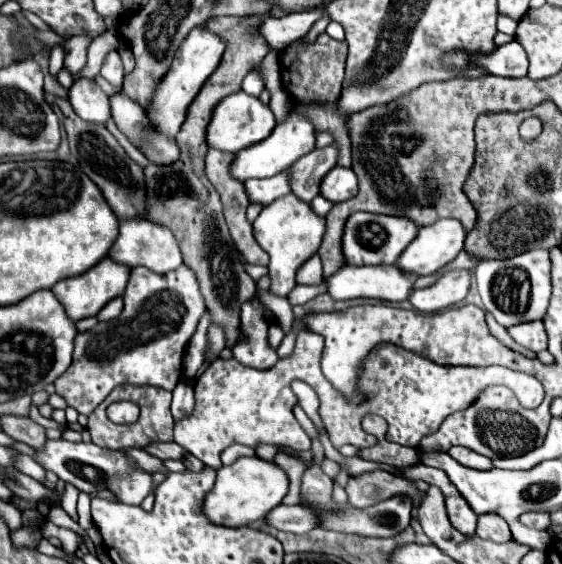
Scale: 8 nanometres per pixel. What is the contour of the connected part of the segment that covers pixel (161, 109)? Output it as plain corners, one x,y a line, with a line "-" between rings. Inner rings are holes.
195,27
193,31
189,31
189,35
185,37
185,41
181,43
181,47
175,53
171,69
167,71
163,81
157,85
153,107
147,109
147,115
153,119
157,131
161,131
169,137
175,137
179,133
179,129
185,121
185,115
187,115
187,107
197,97
199,89
209,79
209,75
221,63
223,51
225,51
225,39
211,33
207,27

